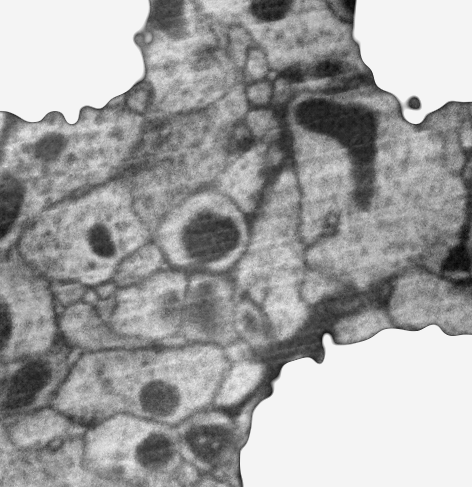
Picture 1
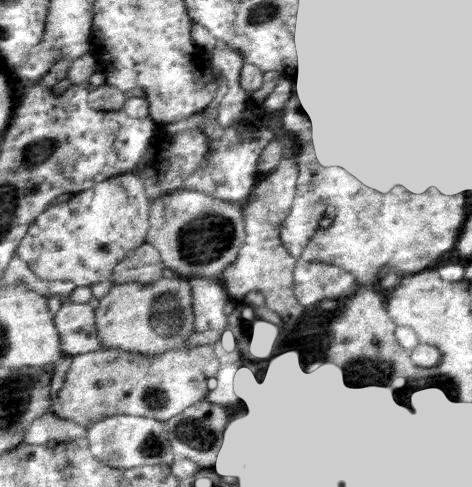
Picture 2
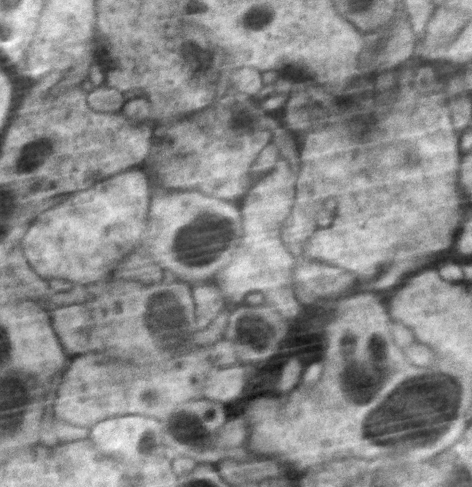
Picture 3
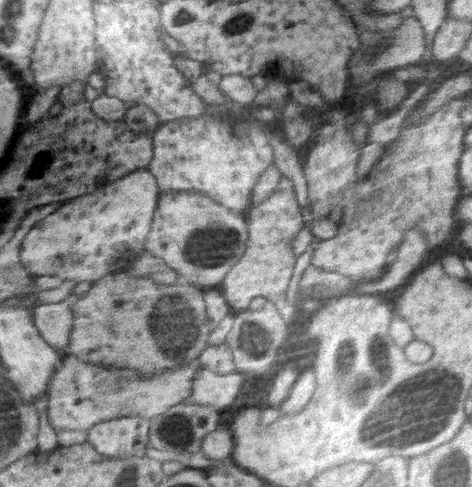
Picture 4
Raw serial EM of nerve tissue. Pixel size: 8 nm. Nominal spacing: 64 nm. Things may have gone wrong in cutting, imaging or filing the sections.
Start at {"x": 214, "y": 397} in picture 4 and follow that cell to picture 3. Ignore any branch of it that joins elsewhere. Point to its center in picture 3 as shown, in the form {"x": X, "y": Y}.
{"x": 224, "y": 384}

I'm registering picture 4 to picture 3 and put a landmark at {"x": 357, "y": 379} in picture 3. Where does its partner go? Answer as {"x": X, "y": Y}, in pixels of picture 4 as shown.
{"x": 354, "y": 383}

